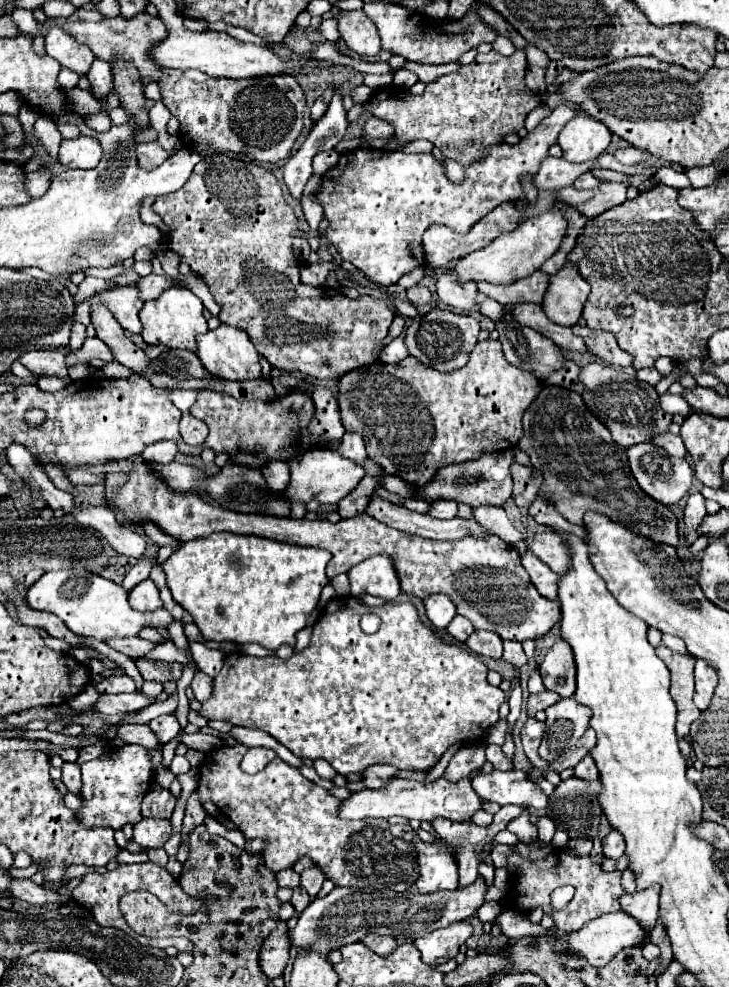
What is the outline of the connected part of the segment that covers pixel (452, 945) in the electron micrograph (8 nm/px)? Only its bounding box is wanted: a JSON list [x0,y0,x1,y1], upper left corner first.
[412,921,472,965]

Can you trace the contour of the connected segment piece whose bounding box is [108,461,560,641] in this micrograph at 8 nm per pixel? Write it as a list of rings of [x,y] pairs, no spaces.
[[[136,461],[132,463],[132,471],[128,475],[128,481],[124,485],[120,485],[114,493],[112,499],[108,499],[108,507],[114,513],[120,513],[124,517],[130,519],[132,525],[140,525],[138,515],[142,515],[144,521],[154,523],[156,527],[160,527],[166,535],[178,539],[178,541],[190,541],[196,537],[208,537],[210,533],[218,533],[218,531],[228,531],[228,533],[238,533],[238,535],[260,535],[260,537],[268,537],[268,539],[276,539],[276,541],[290,541],[296,545],[308,545],[308,547],[320,547],[332,553],[332,561],[328,563],[326,575],[332,579],[340,573],[348,573],[354,565],[358,565],[360,561],[372,557],[372,555],[380,555],[380,553],[388,553],[394,559],[398,577],[400,577],[400,585],[402,591],[408,595],[416,595],[420,599],[430,597],[432,593],[444,593],[448,595],[454,603],[460,615],[464,615],[466,619],[472,621],[472,625],[476,629],[488,629],[494,631],[496,635],[500,635],[500,639],[510,639],[510,641],[526,641],[526,639],[538,639],[542,635],[546,635],[558,621],[560,621],[560,603],[542,597],[534,585],[530,585],[530,577],[524,571],[524,567],[520,565],[520,555],[514,551],[514,547],[510,543],[504,543],[498,537],[488,537],[488,539],[472,539],[472,537],[464,537],[460,541],[430,541],[418,535],[410,535],[410,533],[402,533],[398,529],[392,529],[388,525],[382,525],[380,521],[376,521],[374,517],[362,513],[358,517],[352,519],[342,519],[340,523],[330,523],[330,521],[310,521],[310,519],[278,519],[278,517],[270,517],[270,515],[244,515],[244,513],[234,513],[230,509],[222,509],[220,505],[210,505],[208,501],[204,501],[196,491],[174,491],[170,489],[154,471],[150,471],[148,463],[144,461]]]

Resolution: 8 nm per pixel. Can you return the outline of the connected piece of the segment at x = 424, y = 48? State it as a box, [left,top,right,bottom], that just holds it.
[364,3,496,63]

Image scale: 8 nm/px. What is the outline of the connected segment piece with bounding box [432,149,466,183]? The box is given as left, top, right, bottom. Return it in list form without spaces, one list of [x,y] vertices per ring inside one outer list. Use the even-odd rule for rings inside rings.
[[[438,149],[432,151],[432,155],[436,157],[436,161],[446,169],[446,177],[452,181],[452,183],[462,183],[466,179],[466,167],[454,159],[448,159],[448,157],[442,157],[442,153]]]

